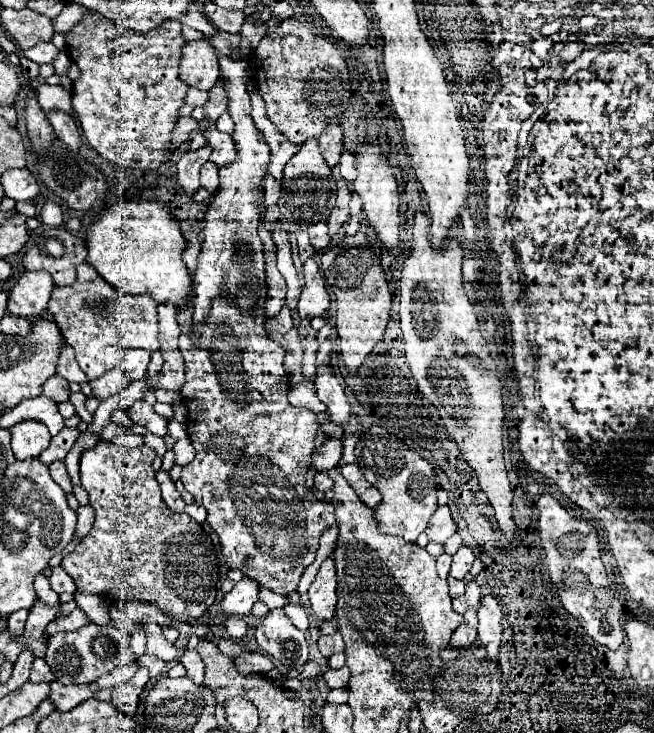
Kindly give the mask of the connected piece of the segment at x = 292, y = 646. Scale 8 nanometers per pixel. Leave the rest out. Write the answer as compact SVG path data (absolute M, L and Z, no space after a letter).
M271 609L255 627L259 649L287 669L301 669L307 661L307 641L283 609Z

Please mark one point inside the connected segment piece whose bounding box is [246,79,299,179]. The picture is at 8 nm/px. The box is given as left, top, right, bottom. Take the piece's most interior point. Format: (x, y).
(281, 149)

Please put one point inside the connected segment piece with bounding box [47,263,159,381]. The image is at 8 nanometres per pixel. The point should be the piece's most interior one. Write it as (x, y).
(99, 321)

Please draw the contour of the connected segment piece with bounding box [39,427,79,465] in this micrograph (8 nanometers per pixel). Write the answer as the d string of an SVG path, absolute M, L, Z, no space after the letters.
M65 427L59 435L55 435L53 439L51 439L51 445L39 455L39 459L41 461L45 461L47 465L49 463L53 463L55 459L65 459L65 455L69 453L69 449L73 447L73 443L77 441L77 437L79 437L79 429L69 429L69 427Z

